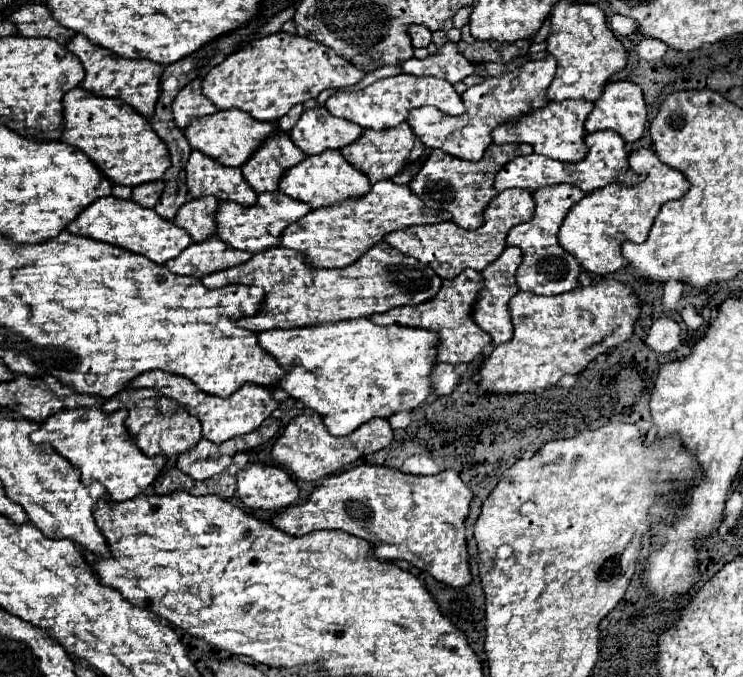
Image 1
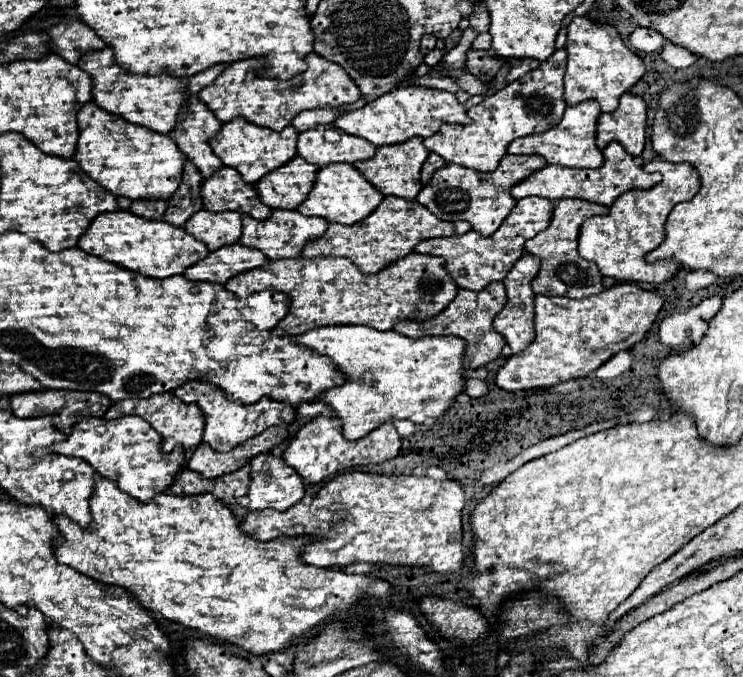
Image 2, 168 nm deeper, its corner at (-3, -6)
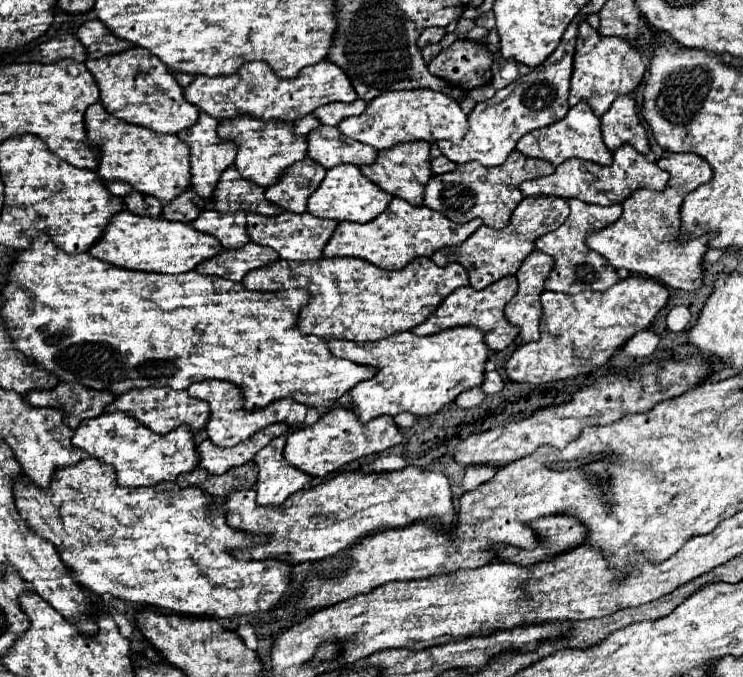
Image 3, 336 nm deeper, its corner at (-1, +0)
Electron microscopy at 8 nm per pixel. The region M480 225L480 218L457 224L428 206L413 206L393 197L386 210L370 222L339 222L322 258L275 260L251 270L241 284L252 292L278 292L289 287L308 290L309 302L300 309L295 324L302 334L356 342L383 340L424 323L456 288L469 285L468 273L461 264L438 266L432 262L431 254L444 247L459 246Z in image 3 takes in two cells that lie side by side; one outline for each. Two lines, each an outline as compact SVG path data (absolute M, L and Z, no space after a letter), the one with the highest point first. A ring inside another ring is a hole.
M393 197L386 210L370 222L365 224L351 221L339 222L333 230L332 237L328 239L323 257L362 258L382 270L400 270L414 258L431 257L435 250L459 246L475 233L480 225L483 225L480 218L457 224L428 206L413 206L400 197Z
M322 257L317 260L275 260L262 268L251 270L241 280L246 289L260 292L278 292L289 287L304 287L310 294L309 302L300 309L295 328L302 334L320 338L339 338L356 342L378 341L398 332L409 331L426 321L438 305L456 288L469 285L468 273L458 262L438 266L431 257L417 257L400 270L386 271L370 262L355 257Z

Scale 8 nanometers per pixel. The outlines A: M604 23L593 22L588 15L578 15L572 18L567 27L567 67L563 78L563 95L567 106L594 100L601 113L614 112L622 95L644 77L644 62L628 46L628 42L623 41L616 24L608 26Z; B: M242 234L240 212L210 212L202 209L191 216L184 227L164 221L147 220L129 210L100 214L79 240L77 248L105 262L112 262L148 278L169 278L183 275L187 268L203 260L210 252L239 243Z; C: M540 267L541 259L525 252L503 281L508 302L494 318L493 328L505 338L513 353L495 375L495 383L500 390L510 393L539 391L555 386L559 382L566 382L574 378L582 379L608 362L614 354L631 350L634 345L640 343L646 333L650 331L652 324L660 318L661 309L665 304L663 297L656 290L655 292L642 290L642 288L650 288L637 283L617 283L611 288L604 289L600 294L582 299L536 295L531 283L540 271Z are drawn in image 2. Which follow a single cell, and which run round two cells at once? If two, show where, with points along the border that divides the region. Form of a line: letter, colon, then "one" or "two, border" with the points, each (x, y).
A: one
B: two, border (183, 229), (199, 239), (210, 251)
C: two, border (537, 295), (534, 298), (533, 339), (523, 349), (513, 353)

